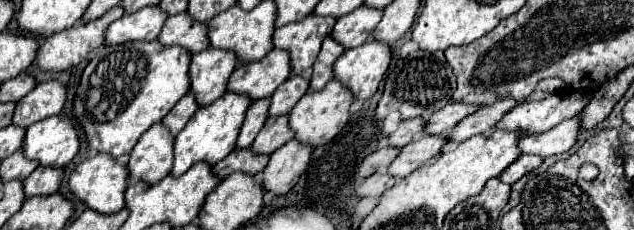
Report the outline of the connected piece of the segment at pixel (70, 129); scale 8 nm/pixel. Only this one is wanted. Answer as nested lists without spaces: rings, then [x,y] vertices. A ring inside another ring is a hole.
[[[59,113],[27,129],[23,151],[27,159],[37,159],[45,167],[65,167],[79,151],[79,133],[73,121]]]

